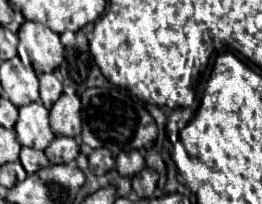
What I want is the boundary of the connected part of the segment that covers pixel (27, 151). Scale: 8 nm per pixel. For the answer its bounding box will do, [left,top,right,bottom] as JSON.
[20,147,50,174]

